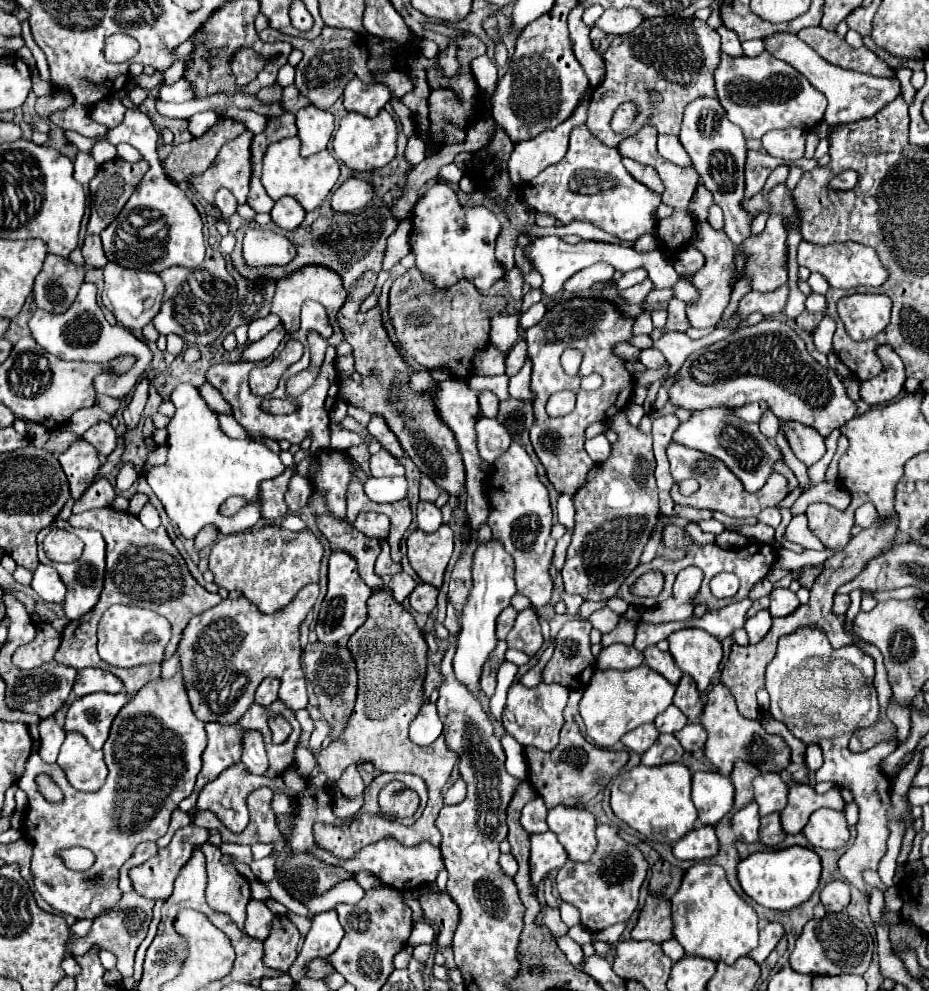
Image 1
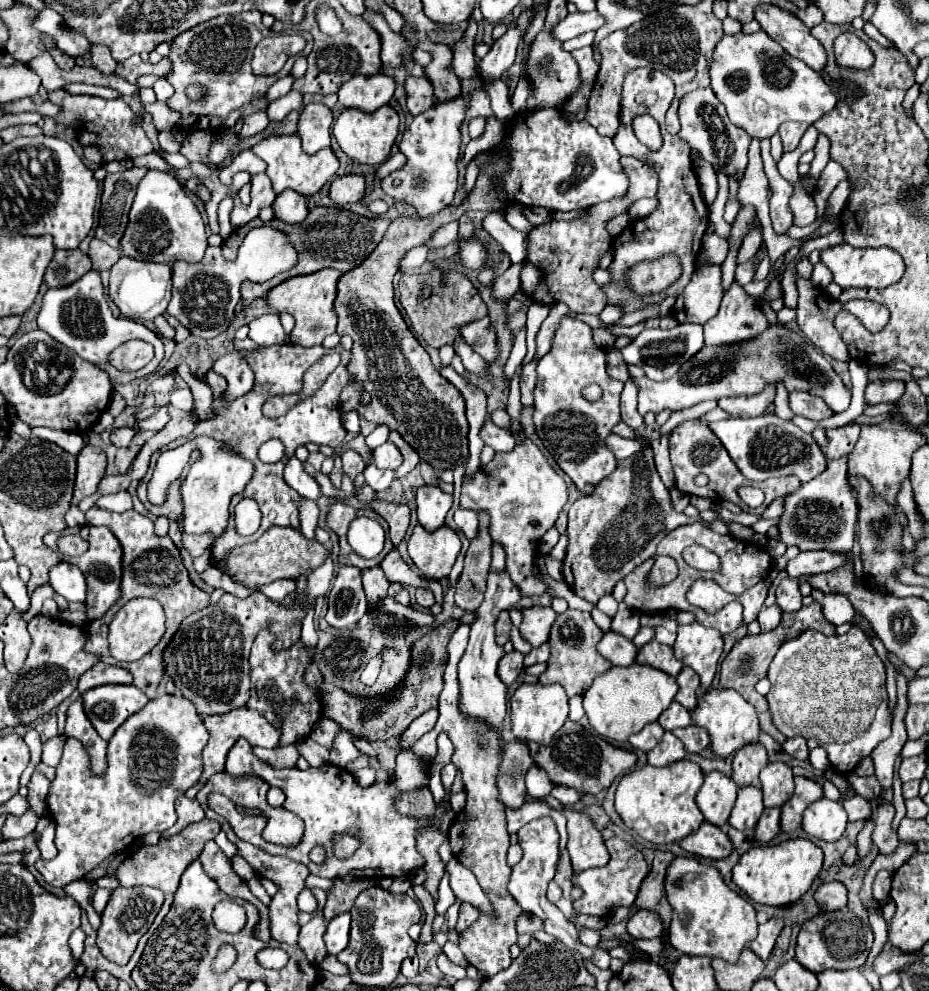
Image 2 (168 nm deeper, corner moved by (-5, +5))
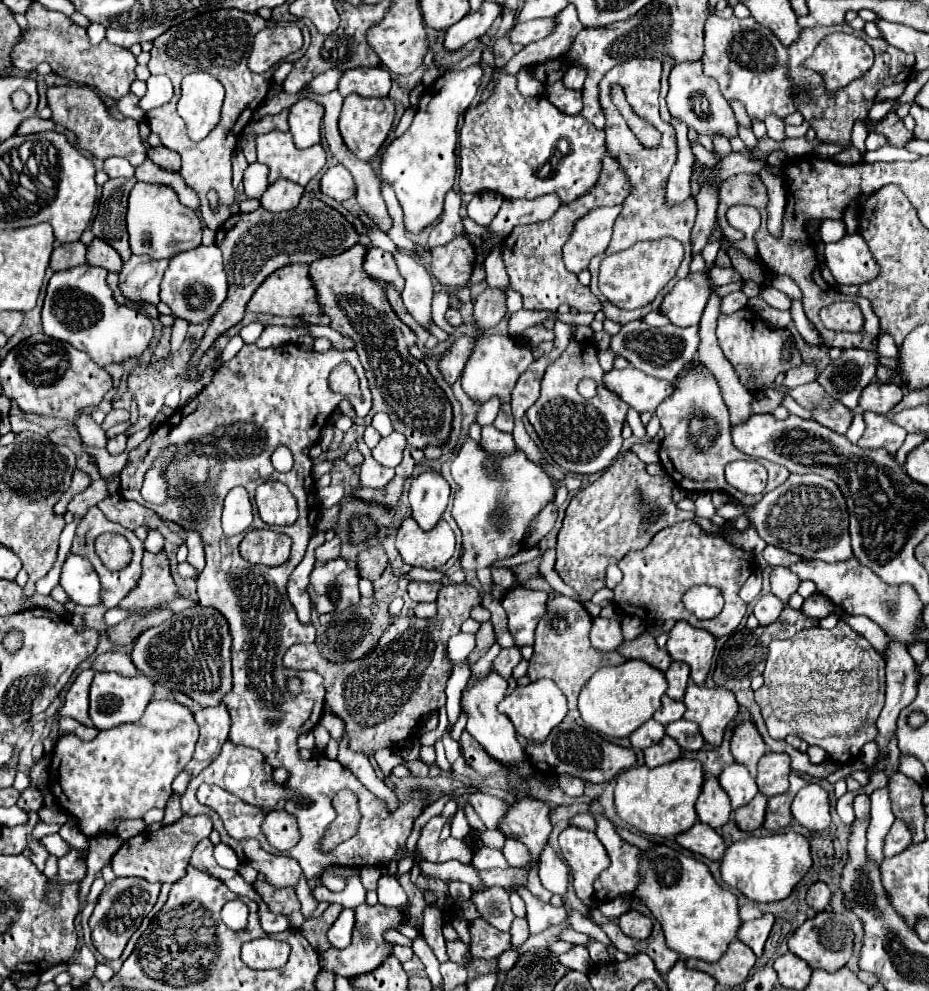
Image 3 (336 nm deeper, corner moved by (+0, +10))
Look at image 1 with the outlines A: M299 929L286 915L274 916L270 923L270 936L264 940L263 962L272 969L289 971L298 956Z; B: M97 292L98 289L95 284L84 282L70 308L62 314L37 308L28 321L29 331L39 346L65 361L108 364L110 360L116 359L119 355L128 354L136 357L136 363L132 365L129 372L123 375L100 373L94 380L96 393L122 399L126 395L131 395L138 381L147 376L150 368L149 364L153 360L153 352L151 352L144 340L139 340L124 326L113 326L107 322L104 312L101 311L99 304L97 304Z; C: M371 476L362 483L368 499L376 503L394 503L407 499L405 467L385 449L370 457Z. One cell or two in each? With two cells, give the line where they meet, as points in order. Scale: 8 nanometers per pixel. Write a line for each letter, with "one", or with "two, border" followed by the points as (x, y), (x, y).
A: one
B: one
C: two, border (371, 476), (387, 476), (403, 476)

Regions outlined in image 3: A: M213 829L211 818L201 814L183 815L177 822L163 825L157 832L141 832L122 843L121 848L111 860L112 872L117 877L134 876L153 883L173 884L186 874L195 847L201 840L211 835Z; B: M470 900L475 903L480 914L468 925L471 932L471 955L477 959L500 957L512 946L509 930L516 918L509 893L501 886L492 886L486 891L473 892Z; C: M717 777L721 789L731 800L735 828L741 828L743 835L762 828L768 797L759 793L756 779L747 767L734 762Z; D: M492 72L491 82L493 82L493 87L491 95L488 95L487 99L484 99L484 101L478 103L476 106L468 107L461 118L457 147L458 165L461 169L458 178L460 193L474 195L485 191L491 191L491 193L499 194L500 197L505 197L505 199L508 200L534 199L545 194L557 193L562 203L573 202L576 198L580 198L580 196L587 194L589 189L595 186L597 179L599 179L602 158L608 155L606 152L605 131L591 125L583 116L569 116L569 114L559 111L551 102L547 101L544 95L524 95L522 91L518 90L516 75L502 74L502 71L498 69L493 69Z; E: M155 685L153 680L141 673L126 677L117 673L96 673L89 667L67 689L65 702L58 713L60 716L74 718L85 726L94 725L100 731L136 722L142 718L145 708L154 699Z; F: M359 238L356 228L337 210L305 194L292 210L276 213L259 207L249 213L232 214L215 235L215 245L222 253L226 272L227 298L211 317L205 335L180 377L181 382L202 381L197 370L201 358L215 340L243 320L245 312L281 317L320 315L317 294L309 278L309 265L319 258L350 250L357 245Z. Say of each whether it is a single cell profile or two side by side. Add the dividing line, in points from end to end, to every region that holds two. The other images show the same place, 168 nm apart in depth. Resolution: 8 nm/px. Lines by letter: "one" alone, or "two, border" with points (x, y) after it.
A: one
B: two, border (479, 917), (497, 929), (508, 932)
C: two, border (758, 793), (745, 804), (733, 812)
D: one
E: two, border (96, 673), (89, 686), (88, 714), (92, 724)
F: two, border (308, 265), (304, 262), (295, 262), (278, 267), (254, 291), (246, 303), (246, 311)

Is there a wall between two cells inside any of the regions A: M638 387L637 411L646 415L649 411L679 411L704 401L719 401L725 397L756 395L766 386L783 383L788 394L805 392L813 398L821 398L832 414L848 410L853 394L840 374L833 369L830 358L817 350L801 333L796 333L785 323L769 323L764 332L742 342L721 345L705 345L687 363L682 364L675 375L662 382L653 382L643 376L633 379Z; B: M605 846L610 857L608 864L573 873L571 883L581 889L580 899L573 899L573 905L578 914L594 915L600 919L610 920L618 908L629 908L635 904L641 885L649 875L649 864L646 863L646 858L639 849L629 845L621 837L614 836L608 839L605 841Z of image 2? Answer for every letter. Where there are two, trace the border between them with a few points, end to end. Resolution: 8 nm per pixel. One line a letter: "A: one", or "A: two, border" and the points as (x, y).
A: one
B: one

